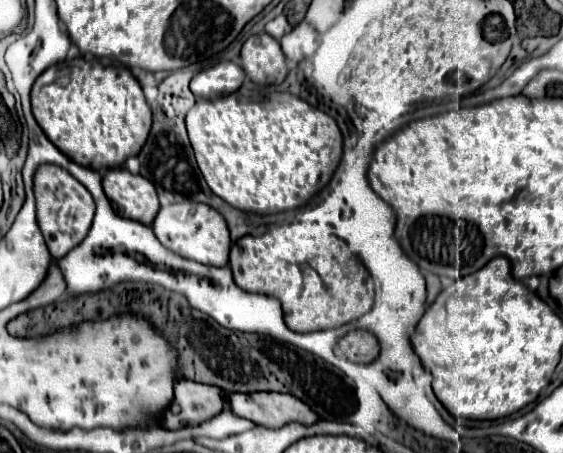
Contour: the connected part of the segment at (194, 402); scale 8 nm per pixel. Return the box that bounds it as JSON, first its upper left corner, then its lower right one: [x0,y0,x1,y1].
[160,378,226,430]

